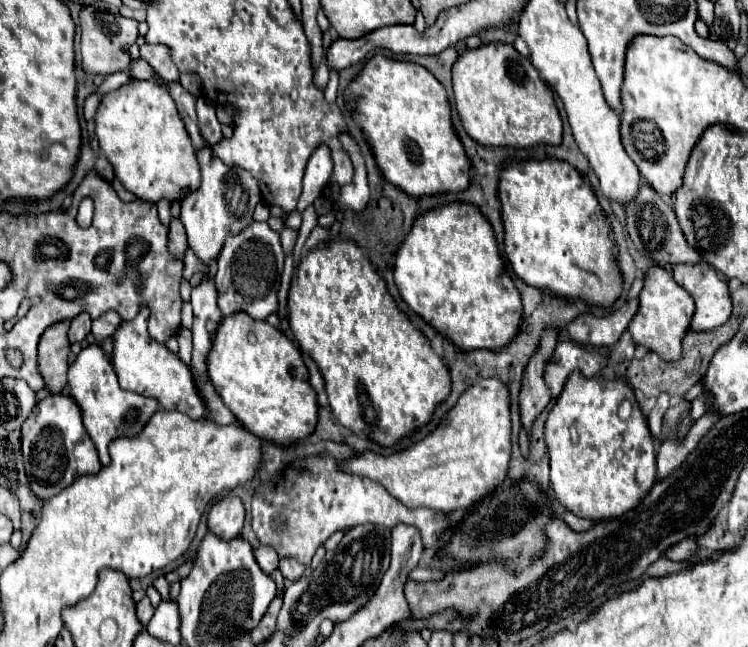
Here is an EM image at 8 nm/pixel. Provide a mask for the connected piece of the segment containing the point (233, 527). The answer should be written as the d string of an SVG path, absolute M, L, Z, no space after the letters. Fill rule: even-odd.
M225 495L217 503L213 503L209 511L209 531L213 531L221 539L233 539L241 535L245 521L245 507L239 497Z

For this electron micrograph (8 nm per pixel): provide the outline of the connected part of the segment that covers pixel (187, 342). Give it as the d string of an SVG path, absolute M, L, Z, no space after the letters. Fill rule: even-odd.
M181 327L177 333L177 341L179 341L179 357L189 365L189 361L191 361L191 331Z

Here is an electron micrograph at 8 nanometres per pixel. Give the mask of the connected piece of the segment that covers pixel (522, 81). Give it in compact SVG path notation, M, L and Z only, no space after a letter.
M487 43L479 49L469 49L461 53L453 69L453 91L465 131L469 133L471 139L475 139L485 147L525 149L539 143L559 145L563 139L563 123L555 107L551 89L541 81L539 71L531 65L531 61L527 57L521 57L509 43Z

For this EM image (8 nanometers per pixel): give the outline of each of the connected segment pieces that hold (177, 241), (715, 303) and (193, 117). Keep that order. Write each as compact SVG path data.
M173 219L169 225L169 251L175 259L183 259L187 251L187 235L183 229L183 223L179 219Z
M703 261L699 265L673 265L673 277L695 299L693 331L709 331L729 319L731 295L727 281L721 279L711 265Z
M167 83L165 91L175 99L177 109L179 109L179 113L181 113L185 125L187 125L187 131L189 131L191 139L193 139L195 151L207 147L207 143L205 143L205 139L201 137L199 127L197 127L197 111L195 111L195 101L197 101L197 97L191 95L189 91L185 91L185 89L181 87L181 83Z

